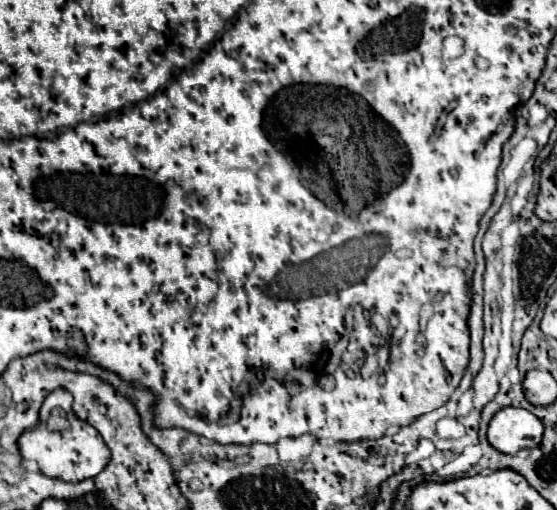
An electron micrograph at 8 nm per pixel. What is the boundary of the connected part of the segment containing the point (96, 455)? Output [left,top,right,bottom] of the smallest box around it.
[20,388,110,482]

